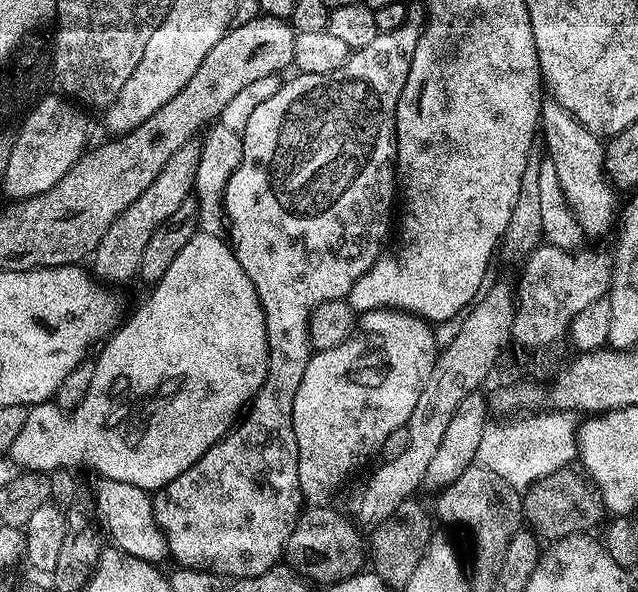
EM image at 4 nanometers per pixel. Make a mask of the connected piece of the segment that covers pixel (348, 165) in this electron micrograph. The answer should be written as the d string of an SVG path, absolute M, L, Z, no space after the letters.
M409 18L398 30L386 32L374 38L370 46L355 49L338 70L323 76L322 74L306 74L301 72L293 75L293 80L285 79L280 88L262 106L257 106L254 114L246 122L242 133L244 149L242 162L238 170L226 182L224 191L224 214L226 217L226 236L232 246L232 253L238 258L238 266L250 278L254 290L260 299L266 322L268 335L268 373L264 385L252 399L246 415L233 427L227 436L223 436L190 470L178 474L166 487L155 493L152 509L156 512L156 520L164 529L165 537L173 553L178 554L177 563L185 568L198 568L201 572L213 572L216 576L257 576L266 574L271 568L277 567L285 559L288 540L296 529L302 505L305 503L299 488L299 452L298 442L295 441L294 432L294 396L302 386L302 376L306 374L308 361L314 355L312 342L309 339L309 324L312 313L326 300L343 300L348 292L360 278L381 259L380 244L388 240L388 231L393 231L394 216L392 220L392 199L398 196L398 177L396 175L396 107L398 98L402 94L402 86L406 86L406 74L410 70L410 62L414 54L415 44L421 36L421 25L415 24L415 19Z

